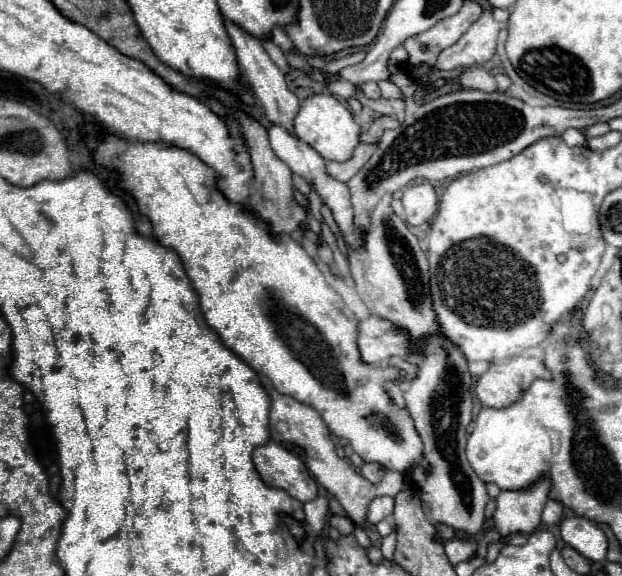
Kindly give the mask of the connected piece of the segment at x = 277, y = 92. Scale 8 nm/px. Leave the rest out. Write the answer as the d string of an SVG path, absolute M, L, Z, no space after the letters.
M225 21L225 29L227 29L227 35L229 35L229 39L231 39L233 47L235 47L239 69L247 77L257 101L263 105L267 119L271 123L275 123L275 125L281 125L281 127L289 129L289 133L293 133L293 119L295 119L295 115L299 111L299 99L297 99L295 93L291 93L287 89L281 69L271 61L271 57L265 53L261 41L255 35L247 33L243 27L239 27L237 23L231 23L231 21Z

